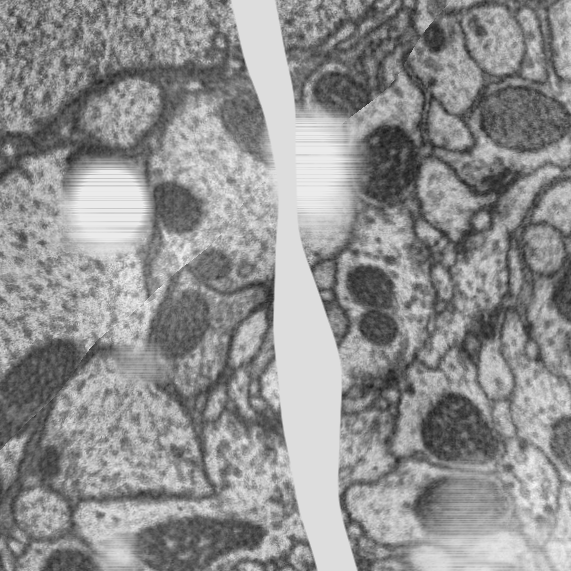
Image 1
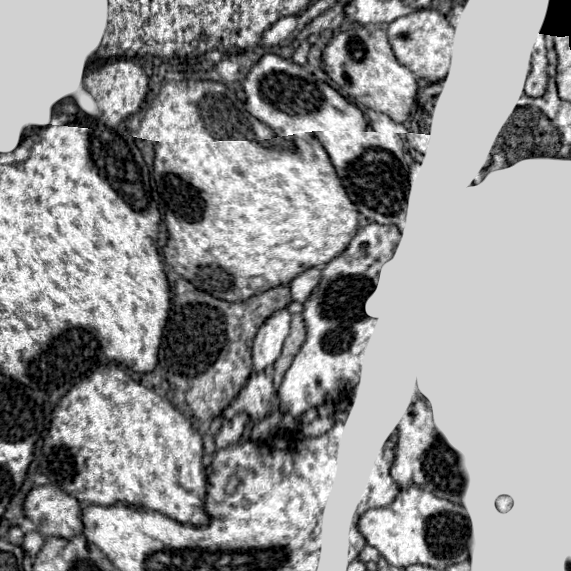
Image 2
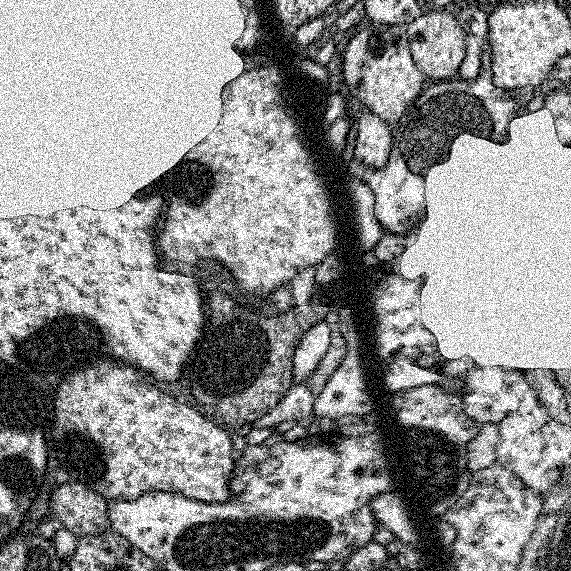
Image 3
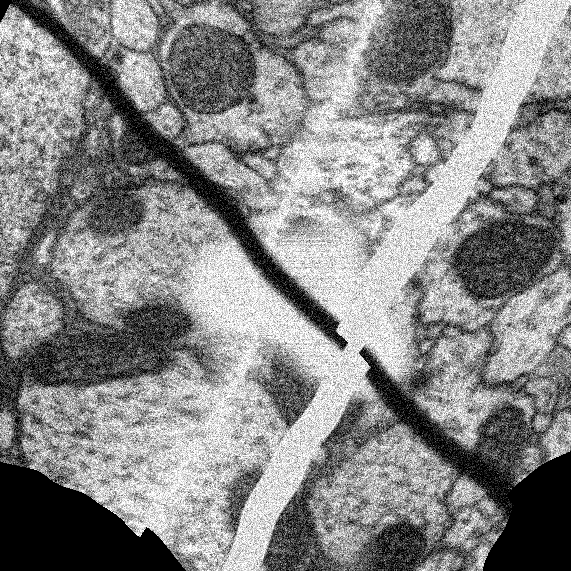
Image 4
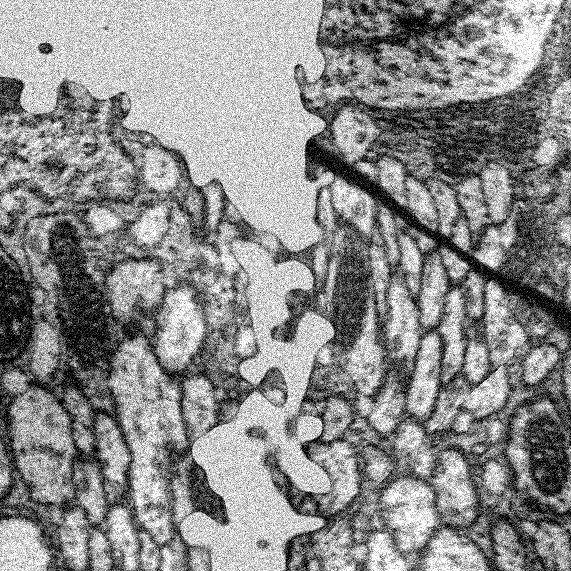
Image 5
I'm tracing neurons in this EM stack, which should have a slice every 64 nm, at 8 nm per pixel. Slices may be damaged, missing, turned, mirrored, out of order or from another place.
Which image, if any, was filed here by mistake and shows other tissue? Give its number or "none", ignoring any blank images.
5

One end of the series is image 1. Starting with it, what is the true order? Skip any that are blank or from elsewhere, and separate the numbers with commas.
1, 2, 3, 4

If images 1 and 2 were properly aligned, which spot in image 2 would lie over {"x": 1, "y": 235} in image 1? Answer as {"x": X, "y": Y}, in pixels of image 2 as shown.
{"x": 13, "y": 205}

